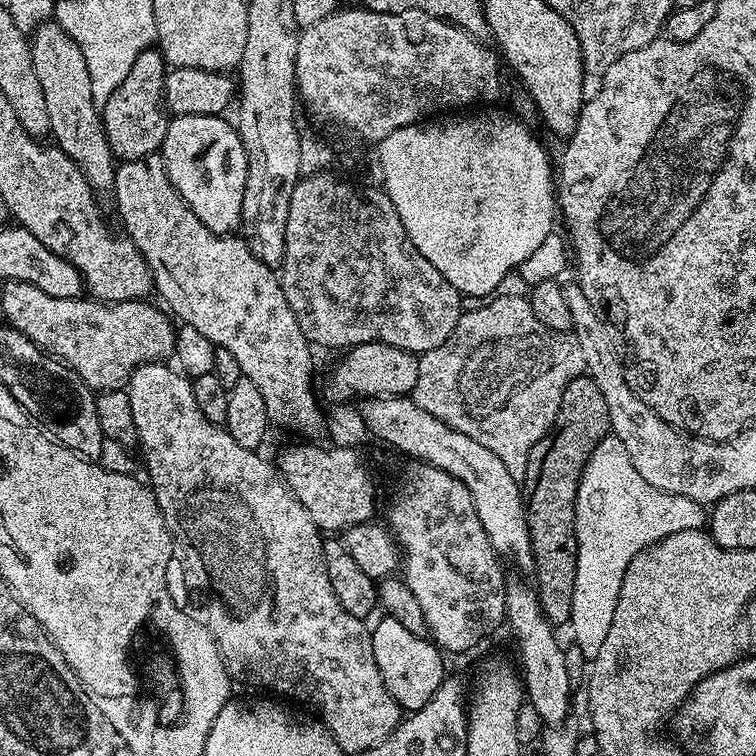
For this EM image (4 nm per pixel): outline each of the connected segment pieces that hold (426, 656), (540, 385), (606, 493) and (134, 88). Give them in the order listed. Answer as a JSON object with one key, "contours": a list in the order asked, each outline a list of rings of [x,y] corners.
{"contours":[[[[381,615],[376,628],[371,629],[372,645],[374,646],[374,662],[378,662],[378,674],[382,674],[382,682],[386,682],[386,690],[398,702],[398,706],[408,714],[422,710],[430,698],[434,698],[434,690],[442,686],[446,678],[444,660],[441,649],[431,639],[410,634],[394,618]]],[[[493,295],[478,308],[461,311],[450,338],[446,338],[442,346],[434,346],[434,350],[420,356],[418,382],[412,387],[410,396],[419,408],[426,410],[426,414],[434,414],[434,418],[446,422],[446,426],[462,430],[462,434],[474,438],[474,442],[482,442],[486,450],[498,454],[502,466],[510,470],[510,478],[520,482],[528,469],[530,450],[534,450],[540,439],[553,428],[566,386],[583,375],[582,346],[575,334],[542,326],[528,296]]],[[[609,434],[594,446],[576,495],[578,562],[570,621],[576,648],[585,656],[585,661],[598,658],[598,650],[610,631],[610,622],[614,622],[614,608],[618,606],[618,590],[622,590],[626,566],[630,566],[634,554],[680,530],[703,529],[705,524],[705,505],[650,486],[650,482],[634,470],[634,462],[630,462],[630,454],[626,454],[626,446],[622,446],[618,437]]],[[[155,47],[147,48],[138,58],[134,58],[134,66],[130,66],[130,74],[114,94],[102,105],[104,133],[113,157],[117,161],[137,160],[159,153],[164,145],[168,129],[169,113],[162,107],[164,103],[164,78],[166,65],[164,56]]]]}

